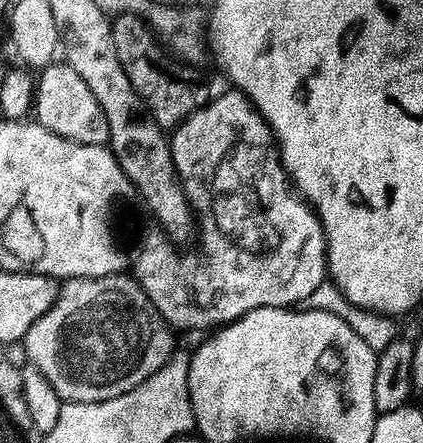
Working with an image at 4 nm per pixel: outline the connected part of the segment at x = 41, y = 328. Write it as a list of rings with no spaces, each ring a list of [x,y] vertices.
[[[120,272],[109,276],[97,276],[96,278],[66,279],[60,285],[59,295],[53,304],[53,308],[49,308],[49,312],[45,312],[45,316],[41,316],[41,320],[37,320],[37,324],[33,324],[33,328],[29,328],[29,332],[25,332],[21,349],[27,353],[27,358],[31,361],[28,363],[34,370],[41,372],[41,376],[45,376],[45,380],[51,385],[53,392],[57,392],[57,396],[62,398],[64,402],[100,402],[101,400],[113,400],[117,396],[137,388],[137,384],[149,380],[149,376],[153,376],[153,372],[161,369],[170,360],[173,351],[176,349],[171,334],[173,335],[172,327],[168,326],[167,321],[160,316],[157,308],[153,308],[149,296],[139,287],[139,283],[130,273]]]

